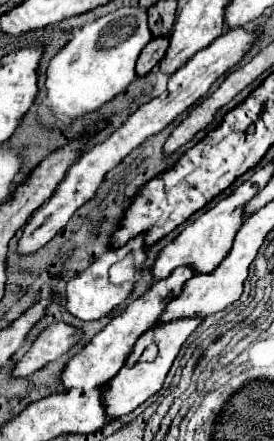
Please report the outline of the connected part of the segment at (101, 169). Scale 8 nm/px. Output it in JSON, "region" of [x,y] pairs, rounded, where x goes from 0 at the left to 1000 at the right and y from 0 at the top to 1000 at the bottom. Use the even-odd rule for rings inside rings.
{"region":[[[861,61],[861,66],[839,66],[825,75],[810,75],[781,98],[766,98],[766,107],[745,107],[737,116],[723,116],[708,125],[708,134],[693,134],[679,147],[664,147],[613,184],[613,197],[606,206],[526,234],[518,243],[504,243],[496,256],[482,256],[467,265],[467,274],[431,288],[394,315],[380,315],[372,324],[343,329],[336,338],[321,338],[241,392],[241,401],[226,406],[226,415],[212,420],[212,429],[197,433],[197,442],[153,465],[139,469],[117,492],[102,497],[102,506],[88,510],[80,528],[73,528],[73,542],[66,542],[66,556],[58,556],[58,574],[66,578],[117,578],[131,574],[139,565],[153,565],[175,546],[197,542],[197,533],[241,515],[241,506],[255,501],[255,492],[314,460],[343,447],[350,429],[365,424],[380,397],[416,383],[489,333],[504,333],[533,311],[555,311],[569,302],[584,302],[606,283],[620,283],[664,252],[679,252],[708,229],[723,229],[737,215],[759,211],[766,193],[810,170],[825,166],[825,156],[839,156],[847,147],[861,147],[891,125],[898,116],[920,107],[927,88],[942,84],[942,66],[934,70],[912,70],[898,75],[883,61]]]}

